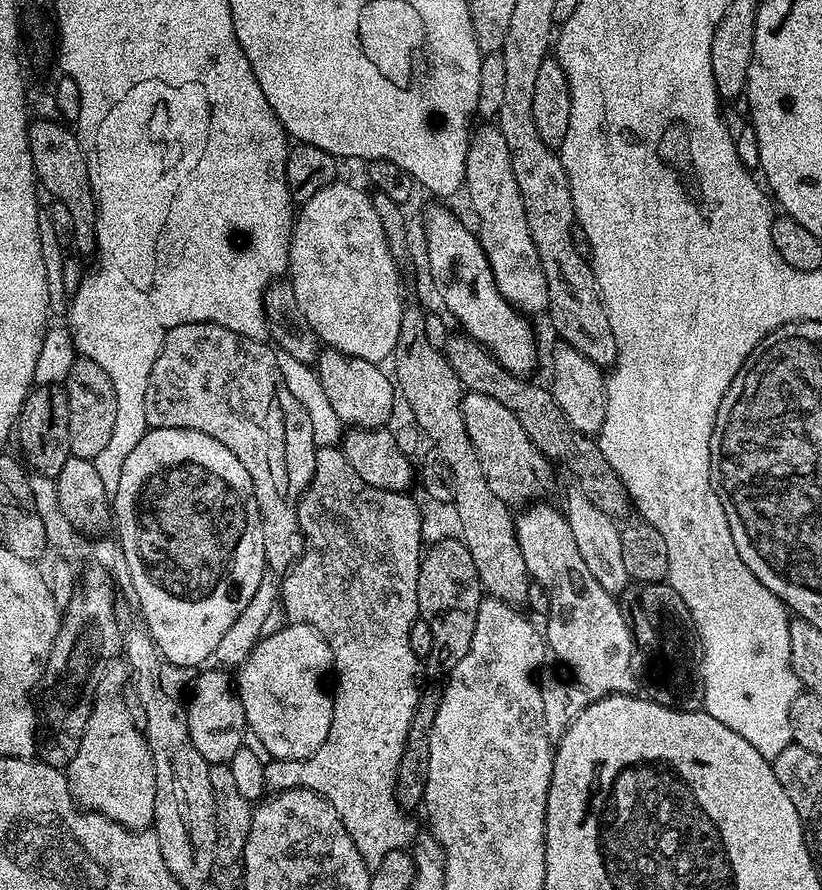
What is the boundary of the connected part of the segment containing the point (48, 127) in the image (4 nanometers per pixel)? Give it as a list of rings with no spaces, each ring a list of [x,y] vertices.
[[[33,119],[28,126],[28,145],[30,158],[36,171],[36,178],[41,189],[49,192],[52,200],[62,202],[70,210],[74,221],[72,244],[80,252],[96,252],[96,199],[90,186],[90,170],[86,170],[86,158],[80,145],[80,139],[67,123],[59,119]]]

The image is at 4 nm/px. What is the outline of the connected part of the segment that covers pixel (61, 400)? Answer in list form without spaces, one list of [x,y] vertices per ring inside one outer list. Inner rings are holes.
[[[37,383],[29,392],[20,411],[18,436],[20,448],[24,451],[23,459],[35,475],[55,478],[72,451],[70,450],[70,406],[63,387],[56,384]]]

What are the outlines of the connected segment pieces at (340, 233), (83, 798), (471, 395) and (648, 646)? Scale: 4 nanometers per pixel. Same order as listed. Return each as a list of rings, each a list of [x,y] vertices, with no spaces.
[[[340,183],[322,186],[314,198],[299,205],[292,226],[287,275],[294,286],[294,298],[298,298],[298,310],[302,310],[306,322],[310,322],[321,345],[371,364],[383,365],[384,359],[395,353],[406,307],[406,301],[400,297],[401,269],[390,254],[371,195],[352,184]]]
[[[113,662],[101,672],[100,680],[96,683],[96,692],[92,696],[88,725],[82,734],[82,746],[78,746],[78,754],[74,754],[74,758],[68,764],[66,775],[68,789],[72,791],[73,798],[81,808],[102,814],[127,828],[144,830],[154,821],[156,775],[148,737],[144,735],[142,728],[135,724],[124,701],[124,689],[129,680],[128,665],[124,662]]]
[[[465,391],[462,406],[462,418],[466,422],[466,434],[470,434],[470,442],[474,442],[474,450],[482,462],[482,470],[486,474],[486,482],[490,482],[490,490],[502,498],[502,502],[509,506],[527,505],[537,498],[544,498],[552,488],[552,470],[554,464],[540,452],[538,446],[531,440],[526,430],[522,428],[516,414],[502,406],[501,402],[496,402],[485,394]]]
[[[633,583],[622,594],[622,604],[626,609],[626,619],[632,630],[634,648],[648,661],[644,668],[648,671],[648,684],[652,687],[651,699],[656,703],[679,712],[698,712],[704,706],[704,677],[697,663],[701,651],[700,638],[689,615],[686,602],[671,584]]]

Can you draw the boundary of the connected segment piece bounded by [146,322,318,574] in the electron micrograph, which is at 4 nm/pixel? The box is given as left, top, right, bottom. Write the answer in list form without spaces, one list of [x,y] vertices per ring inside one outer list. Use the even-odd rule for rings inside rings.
[[[190,322],[182,326],[174,326],[174,330],[170,330],[166,334],[166,338],[162,342],[162,350],[158,354],[158,358],[154,358],[154,370],[150,370],[150,382],[146,382],[146,422],[149,429],[177,428],[178,430],[194,430],[202,434],[210,434],[210,438],[222,442],[222,446],[226,446],[226,450],[230,450],[230,454],[234,454],[234,458],[238,458],[238,462],[242,462],[242,466],[246,466],[246,474],[250,474],[252,479],[260,511],[265,565],[277,574],[284,574],[293,564],[298,563],[300,555],[304,553],[304,535],[298,522],[298,502],[303,498],[305,490],[308,489],[314,478],[318,449],[316,432],[310,426],[310,414],[306,414],[302,402],[298,398],[294,398],[294,394],[290,394],[290,390],[282,378],[282,370],[278,366],[276,353],[277,349],[271,343],[246,338],[242,334],[234,334],[234,330],[230,330],[226,326],[218,326],[210,322]]]

